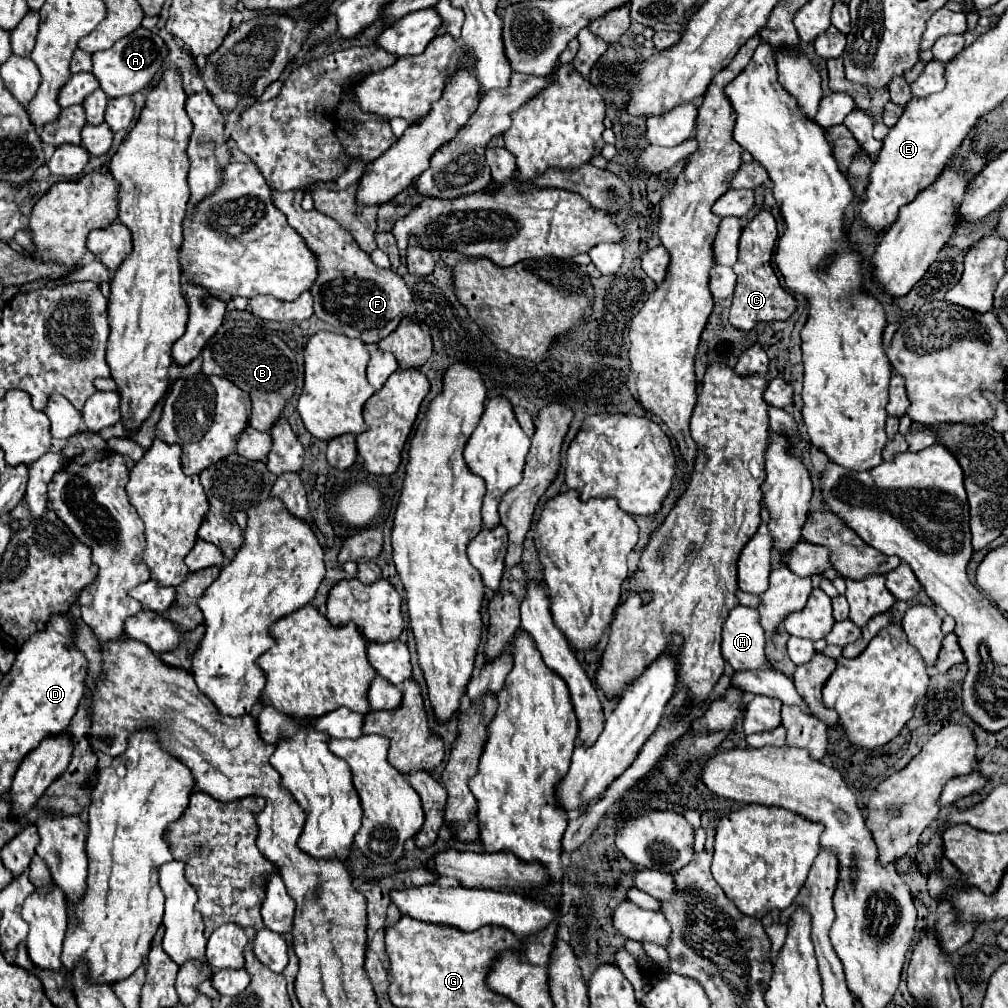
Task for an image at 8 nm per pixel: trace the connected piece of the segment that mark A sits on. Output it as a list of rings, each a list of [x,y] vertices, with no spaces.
[[[138,27],[128,37],[116,41],[116,45],[112,45],[110,49],[94,53],[92,55],[92,61],[94,61],[92,73],[96,75],[96,79],[100,81],[100,87],[104,89],[104,93],[108,93],[108,97],[134,95],[138,91],[144,91],[150,85],[154,75],[162,69],[166,57],[168,57],[168,47],[166,47],[164,39],[150,29]]]

